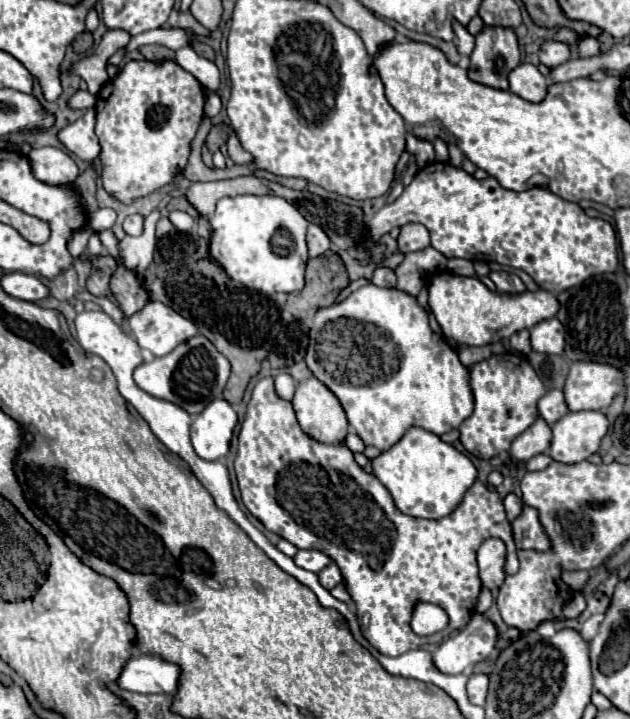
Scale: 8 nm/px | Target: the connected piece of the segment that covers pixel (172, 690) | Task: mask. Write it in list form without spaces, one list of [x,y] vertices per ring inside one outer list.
[[[136,654],[128,660],[118,686],[142,694],[176,694],[180,674],[176,664],[156,654]]]

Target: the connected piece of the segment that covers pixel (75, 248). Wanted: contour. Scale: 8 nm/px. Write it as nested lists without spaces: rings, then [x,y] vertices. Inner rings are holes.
[[[86,226],[86,228],[80,228],[78,232],[74,232],[74,236],[72,236],[70,242],[68,242],[68,252],[70,252],[74,258],[84,252],[90,234],[92,234],[92,228],[88,228],[88,226]]]

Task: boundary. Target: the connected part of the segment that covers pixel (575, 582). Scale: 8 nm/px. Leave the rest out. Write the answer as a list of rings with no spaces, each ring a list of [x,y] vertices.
[[[562,572],[562,582],[564,584],[568,584],[570,588],[574,588],[576,592],[586,584],[586,580],[588,580],[588,572]]]

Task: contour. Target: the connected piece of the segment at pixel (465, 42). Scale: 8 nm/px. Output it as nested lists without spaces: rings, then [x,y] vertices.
[[[454,20],[452,28],[454,28],[454,34],[456,34],[454,42],[456,42],[458,52],[460,54],[472,54],[472,50],[474,50],[474,36],[462,24],[458,24],[458,20]]]

